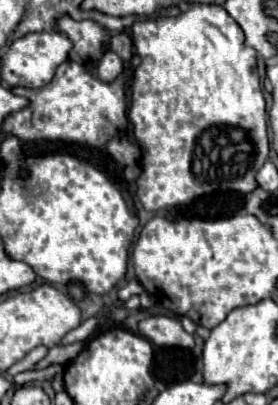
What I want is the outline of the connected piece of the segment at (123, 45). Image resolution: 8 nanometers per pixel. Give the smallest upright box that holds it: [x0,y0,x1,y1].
[110,33,132,59]

